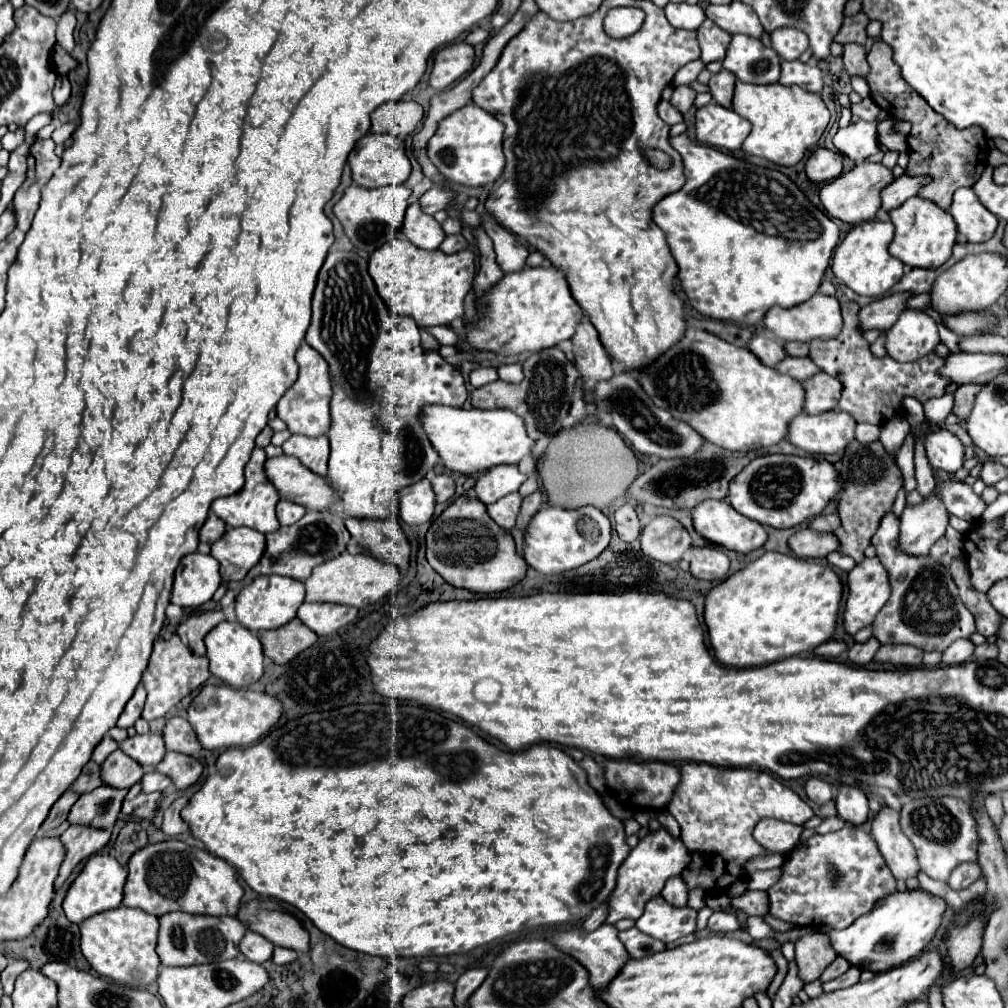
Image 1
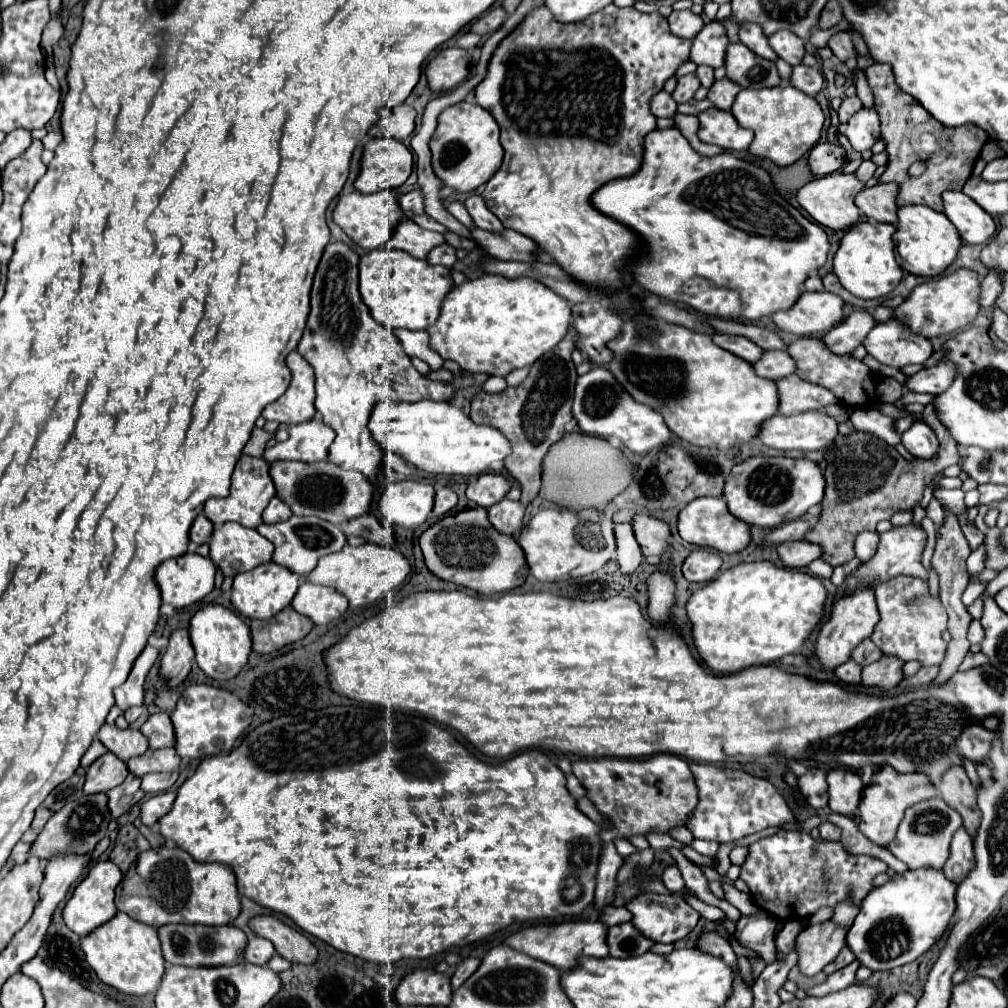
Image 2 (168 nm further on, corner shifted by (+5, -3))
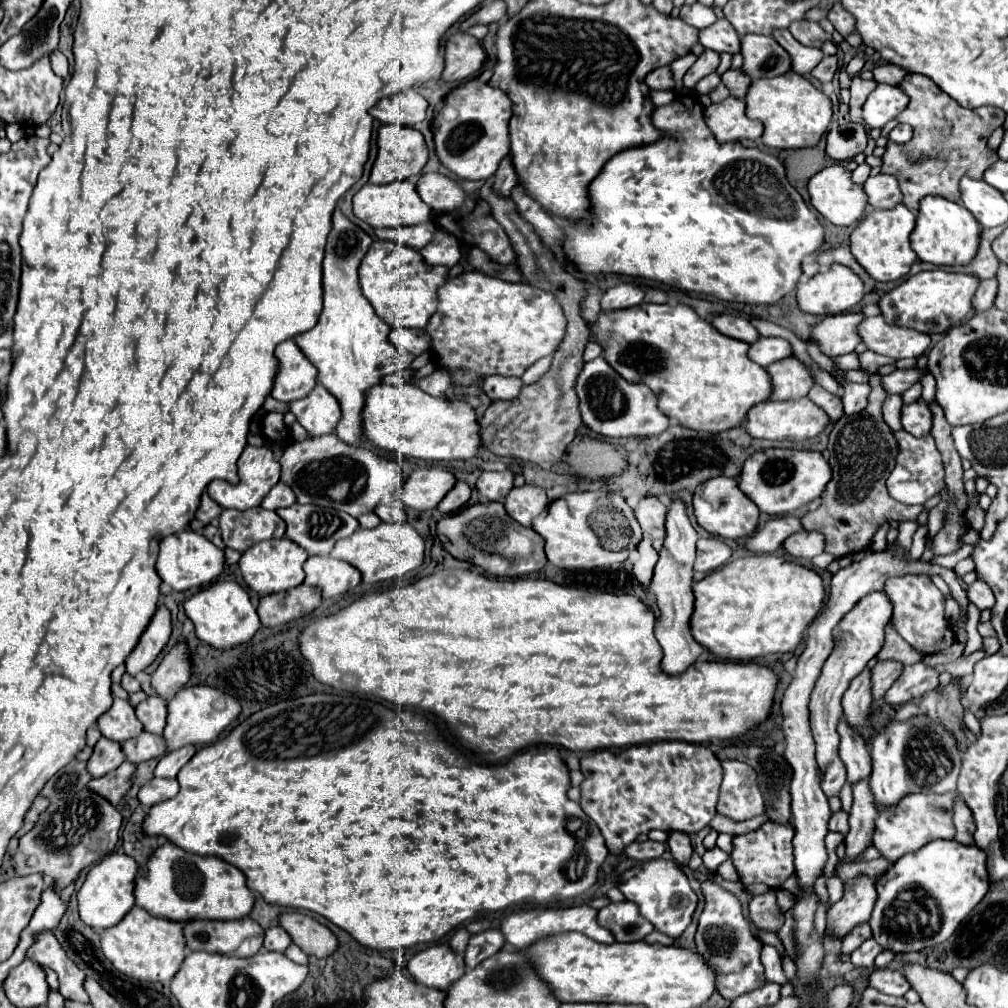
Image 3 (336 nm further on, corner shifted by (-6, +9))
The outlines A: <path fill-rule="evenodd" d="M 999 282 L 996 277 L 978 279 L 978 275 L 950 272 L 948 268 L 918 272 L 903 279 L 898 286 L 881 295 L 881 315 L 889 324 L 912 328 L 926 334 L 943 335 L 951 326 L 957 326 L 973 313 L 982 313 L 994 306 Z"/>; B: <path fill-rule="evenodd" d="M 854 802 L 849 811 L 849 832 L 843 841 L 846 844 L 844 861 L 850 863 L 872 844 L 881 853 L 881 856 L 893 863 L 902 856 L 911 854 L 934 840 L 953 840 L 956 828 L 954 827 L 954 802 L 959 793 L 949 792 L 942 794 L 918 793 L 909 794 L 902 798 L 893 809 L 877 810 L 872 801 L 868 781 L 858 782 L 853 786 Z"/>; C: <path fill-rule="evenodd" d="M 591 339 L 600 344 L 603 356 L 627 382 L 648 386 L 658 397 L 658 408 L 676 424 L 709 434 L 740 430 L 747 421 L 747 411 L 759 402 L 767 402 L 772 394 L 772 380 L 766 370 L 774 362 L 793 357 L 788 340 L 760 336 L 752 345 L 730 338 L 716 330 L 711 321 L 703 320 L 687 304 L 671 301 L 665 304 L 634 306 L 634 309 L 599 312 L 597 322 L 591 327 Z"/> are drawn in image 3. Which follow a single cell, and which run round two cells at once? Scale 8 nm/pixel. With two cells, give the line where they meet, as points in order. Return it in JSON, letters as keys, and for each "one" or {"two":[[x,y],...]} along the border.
{"A":{"two":[[981,279],[971,301],[973,312]]},"B":{"two":[[879,811],[874,820],[872,831],[873,843]]},"C":{"two":[[750,345],[747,354],[765,368]]}}

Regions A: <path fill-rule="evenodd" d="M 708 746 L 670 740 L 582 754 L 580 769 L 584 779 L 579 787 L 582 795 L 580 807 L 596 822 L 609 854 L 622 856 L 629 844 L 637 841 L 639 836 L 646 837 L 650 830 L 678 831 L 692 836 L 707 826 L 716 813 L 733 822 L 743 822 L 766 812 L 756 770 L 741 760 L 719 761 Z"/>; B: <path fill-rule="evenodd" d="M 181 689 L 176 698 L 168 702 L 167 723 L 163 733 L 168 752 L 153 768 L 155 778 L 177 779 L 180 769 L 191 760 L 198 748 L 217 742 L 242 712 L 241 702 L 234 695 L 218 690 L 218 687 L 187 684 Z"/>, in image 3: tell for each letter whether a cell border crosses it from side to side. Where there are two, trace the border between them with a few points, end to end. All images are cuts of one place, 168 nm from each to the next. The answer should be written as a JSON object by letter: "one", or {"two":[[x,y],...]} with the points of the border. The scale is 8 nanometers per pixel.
{"A":{"two":[[720,761],[722,779],[718,788],[717,812]]},"B":{"two":[[197,748],[188,744],[168,752]]}}

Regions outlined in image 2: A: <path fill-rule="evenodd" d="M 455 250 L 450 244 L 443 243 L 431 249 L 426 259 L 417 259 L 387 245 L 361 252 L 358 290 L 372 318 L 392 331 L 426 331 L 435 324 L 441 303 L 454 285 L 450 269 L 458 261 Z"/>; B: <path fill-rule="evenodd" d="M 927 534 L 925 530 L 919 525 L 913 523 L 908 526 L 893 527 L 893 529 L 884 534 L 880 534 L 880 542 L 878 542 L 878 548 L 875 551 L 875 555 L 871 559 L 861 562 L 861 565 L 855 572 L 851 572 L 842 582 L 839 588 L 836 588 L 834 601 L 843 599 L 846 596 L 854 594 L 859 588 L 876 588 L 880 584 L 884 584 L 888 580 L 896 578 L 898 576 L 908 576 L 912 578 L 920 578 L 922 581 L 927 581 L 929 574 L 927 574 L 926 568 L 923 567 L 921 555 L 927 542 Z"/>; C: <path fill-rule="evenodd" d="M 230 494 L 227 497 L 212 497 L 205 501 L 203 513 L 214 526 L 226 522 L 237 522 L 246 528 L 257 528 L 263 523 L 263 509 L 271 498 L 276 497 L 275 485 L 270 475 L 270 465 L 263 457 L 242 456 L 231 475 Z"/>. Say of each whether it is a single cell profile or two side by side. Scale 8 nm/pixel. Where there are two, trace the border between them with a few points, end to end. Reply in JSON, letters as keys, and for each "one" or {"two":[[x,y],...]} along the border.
{"A":{"two":[[425,261],[432,265],[443,265],[450,268]]},"B":"one","C":"one"}

